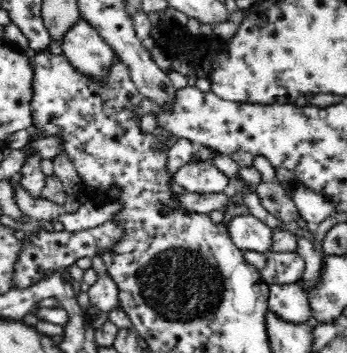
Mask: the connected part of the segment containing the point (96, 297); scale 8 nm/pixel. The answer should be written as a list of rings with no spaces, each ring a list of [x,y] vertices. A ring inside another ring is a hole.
[[[92,256],[91,261],[92,267],[98,273],[98,281],[88,289],[88,298],[92,306],[96,306],[102,311],[110,312],[110,310],[119,305],[117,298],[118,286],[108,276],[108,270],[102,257]]]

